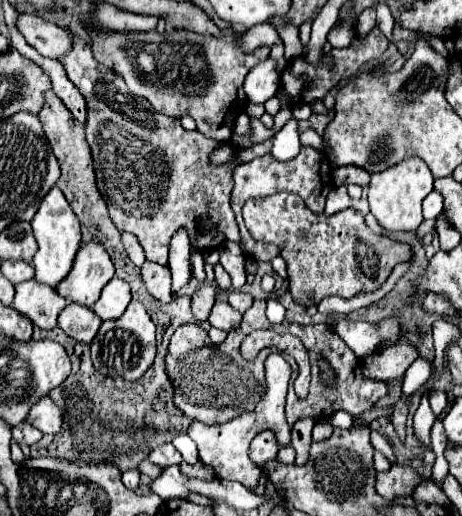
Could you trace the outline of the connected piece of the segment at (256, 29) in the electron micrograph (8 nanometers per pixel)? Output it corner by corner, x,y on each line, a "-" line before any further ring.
260,24
260,26
252,26
246,34
242,34
238,46
244,48
246,52
252,52
258,46
274,46
282,42
276,28
272,24

